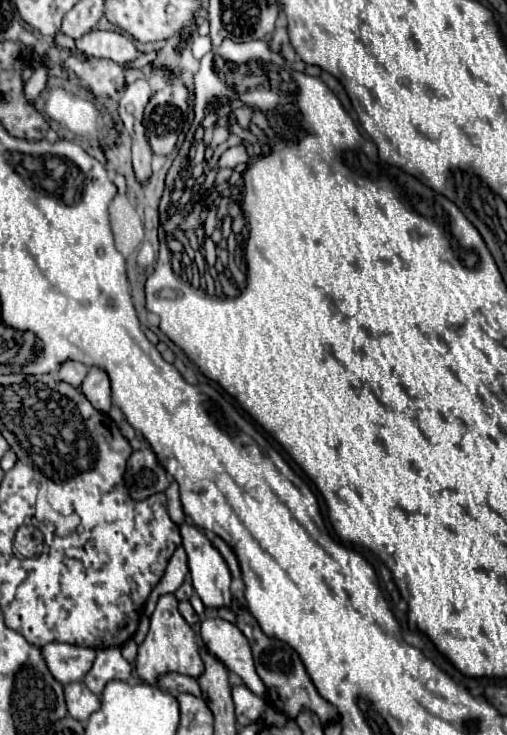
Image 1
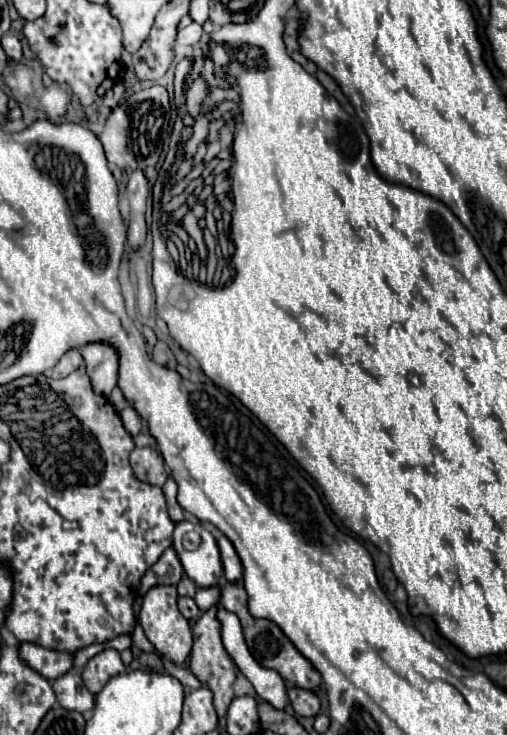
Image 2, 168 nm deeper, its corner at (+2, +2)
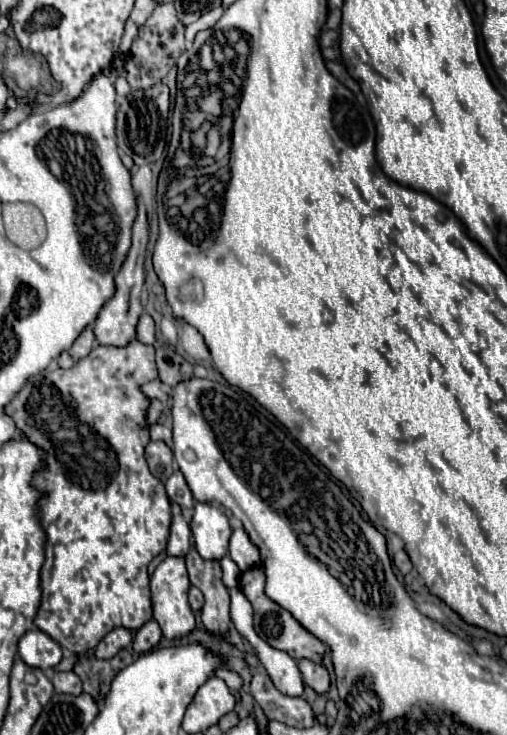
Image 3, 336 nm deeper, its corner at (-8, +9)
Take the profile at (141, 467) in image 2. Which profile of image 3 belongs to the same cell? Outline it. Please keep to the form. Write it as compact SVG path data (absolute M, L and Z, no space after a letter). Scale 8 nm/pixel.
M151 441L145 449L149 469L161 481L167 481L173 473L173 451L163 441Z

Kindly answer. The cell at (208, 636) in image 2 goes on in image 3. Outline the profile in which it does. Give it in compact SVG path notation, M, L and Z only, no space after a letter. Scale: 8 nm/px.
M191 547L185 555L187 571L191 583L205 595L205 605L201 609L201 621L209 631L225 633L229 619L229 593L221 581L219 561L203 561L197 549Z

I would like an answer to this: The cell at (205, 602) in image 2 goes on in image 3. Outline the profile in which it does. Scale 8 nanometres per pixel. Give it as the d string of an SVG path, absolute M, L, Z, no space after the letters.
M225 555L225 557L221 559L221 567L223 567L223 583L225 583L225 587L227 587L227 589L237 587L241 569L235 565L235 561L231 561L231 557Z

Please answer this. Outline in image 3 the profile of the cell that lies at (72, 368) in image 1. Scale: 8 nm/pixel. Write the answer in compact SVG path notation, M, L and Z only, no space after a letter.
M85 327L85 329L83 329L83 333L75 339L73 347L69 349L69 355L71 355L75 361L79 361L81 357L85 357L85 355L93 349L93 341L95 341L93 331L91 331L89 327Z

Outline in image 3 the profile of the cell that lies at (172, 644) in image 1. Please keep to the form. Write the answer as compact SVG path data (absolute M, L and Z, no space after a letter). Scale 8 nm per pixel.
M167 555L157 569L153 571L151 577L151 591L153 591L153 619L159 623L163 635L167 639L177 639L187 635L189 631L195 629L195 617L191 613L191 607L187 603L187 591L189 591L189 577L185 569L185 559L183 557L171 557Z

